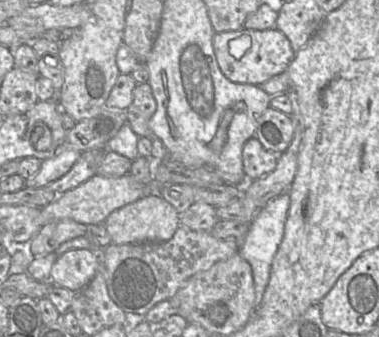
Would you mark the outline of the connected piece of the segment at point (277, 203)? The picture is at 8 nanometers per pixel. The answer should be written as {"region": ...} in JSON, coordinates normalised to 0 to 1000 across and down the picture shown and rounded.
{"region":[[[760,570],[741,573],[712,591],[660,662],[657,685],[641,712],[631,715],[631,754],[665,795],[673,855],[673,911],[689,896],[707,846],[718,774],[749,700],[763,617],[765,582]]]}

